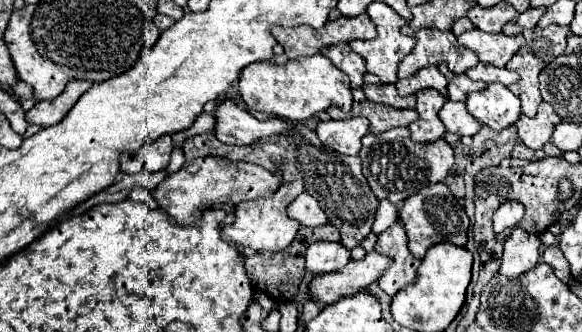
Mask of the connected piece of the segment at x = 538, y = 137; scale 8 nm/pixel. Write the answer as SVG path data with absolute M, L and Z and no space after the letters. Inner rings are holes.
M542 102L538 108L538 114L534 118L520 116L520 120L516 122L516 128L518 128L518 136L522 138L522 142L528 148L538 150L550 140L554 126L558 122L560 122L560 116L554 112L554 108L546 102Z

